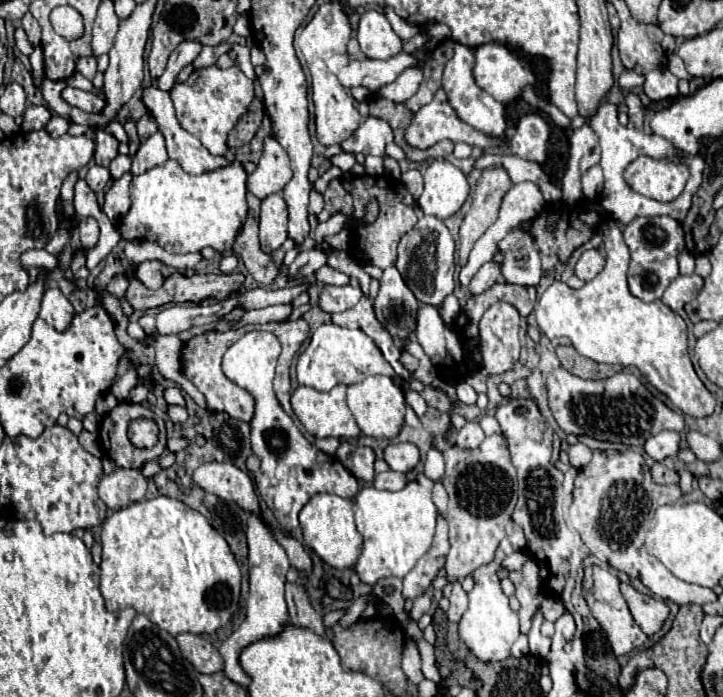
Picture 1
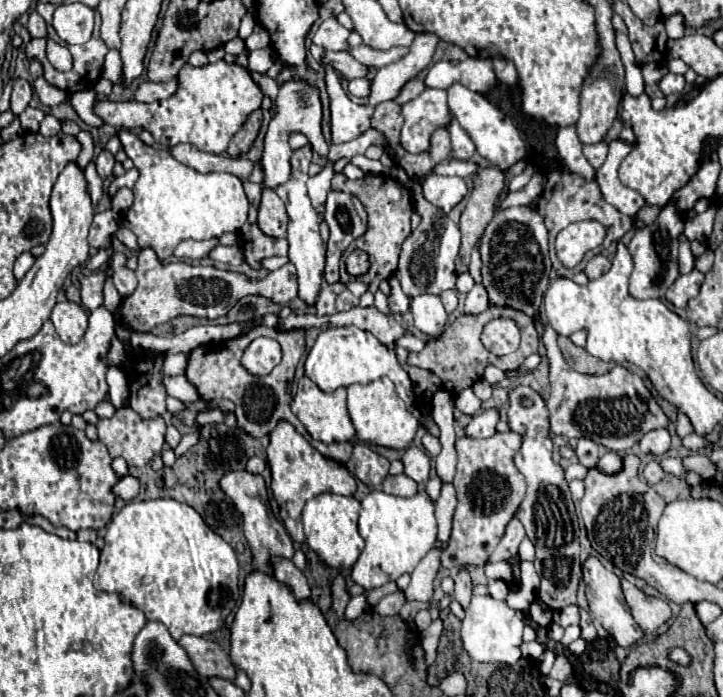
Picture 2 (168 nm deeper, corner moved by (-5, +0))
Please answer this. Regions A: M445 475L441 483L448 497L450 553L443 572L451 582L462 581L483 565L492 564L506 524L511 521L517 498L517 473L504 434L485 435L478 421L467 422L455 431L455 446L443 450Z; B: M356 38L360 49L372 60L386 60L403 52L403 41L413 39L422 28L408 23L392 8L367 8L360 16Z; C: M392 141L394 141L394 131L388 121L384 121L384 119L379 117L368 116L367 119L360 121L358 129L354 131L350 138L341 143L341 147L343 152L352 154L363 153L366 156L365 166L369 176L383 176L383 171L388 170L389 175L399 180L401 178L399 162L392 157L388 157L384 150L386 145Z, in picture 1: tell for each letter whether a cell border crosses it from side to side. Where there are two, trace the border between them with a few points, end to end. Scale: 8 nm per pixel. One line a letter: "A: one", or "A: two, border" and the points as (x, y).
A: two, border (487, 437), (474, 448), (454, 447)
B: two, border (382, 9), (393, 32), (402, 42)
C: two, border (366, 156), (368, 154), (378, 156), (383, 162), (385, 169)

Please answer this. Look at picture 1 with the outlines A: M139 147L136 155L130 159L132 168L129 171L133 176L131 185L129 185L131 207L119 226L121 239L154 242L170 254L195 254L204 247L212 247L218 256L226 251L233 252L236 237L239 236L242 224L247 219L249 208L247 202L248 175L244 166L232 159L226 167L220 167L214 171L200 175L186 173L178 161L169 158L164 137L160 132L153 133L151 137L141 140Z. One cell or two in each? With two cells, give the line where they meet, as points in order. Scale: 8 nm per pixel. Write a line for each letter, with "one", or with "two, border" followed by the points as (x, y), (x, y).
A: two, border (169, 158), (163, 163), (133, 176)

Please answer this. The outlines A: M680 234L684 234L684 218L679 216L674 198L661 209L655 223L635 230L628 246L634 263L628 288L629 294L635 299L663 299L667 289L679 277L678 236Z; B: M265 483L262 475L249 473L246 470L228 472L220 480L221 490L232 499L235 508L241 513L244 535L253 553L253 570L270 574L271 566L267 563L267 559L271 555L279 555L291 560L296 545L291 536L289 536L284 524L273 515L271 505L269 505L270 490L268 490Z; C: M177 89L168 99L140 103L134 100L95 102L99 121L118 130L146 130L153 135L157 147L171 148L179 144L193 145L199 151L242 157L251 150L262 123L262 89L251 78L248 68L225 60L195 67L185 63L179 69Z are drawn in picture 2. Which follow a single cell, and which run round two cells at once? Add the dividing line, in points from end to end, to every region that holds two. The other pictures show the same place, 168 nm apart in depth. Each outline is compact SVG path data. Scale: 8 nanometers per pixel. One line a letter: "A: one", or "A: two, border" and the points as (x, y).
A: one
B: one
C: two, border (259, 108), (255, 109), (247, 117), (242, 127), (230, 139), (225, 150), (226, 153)

